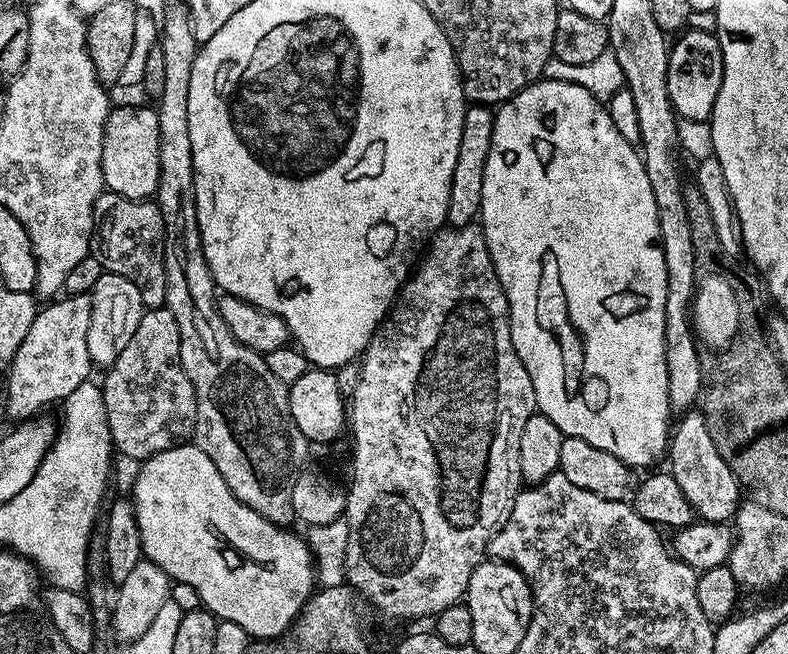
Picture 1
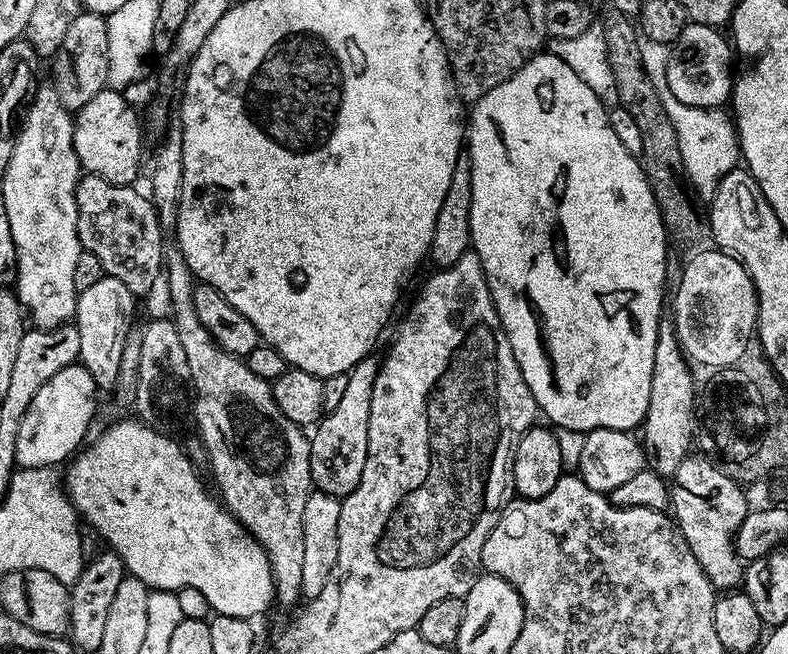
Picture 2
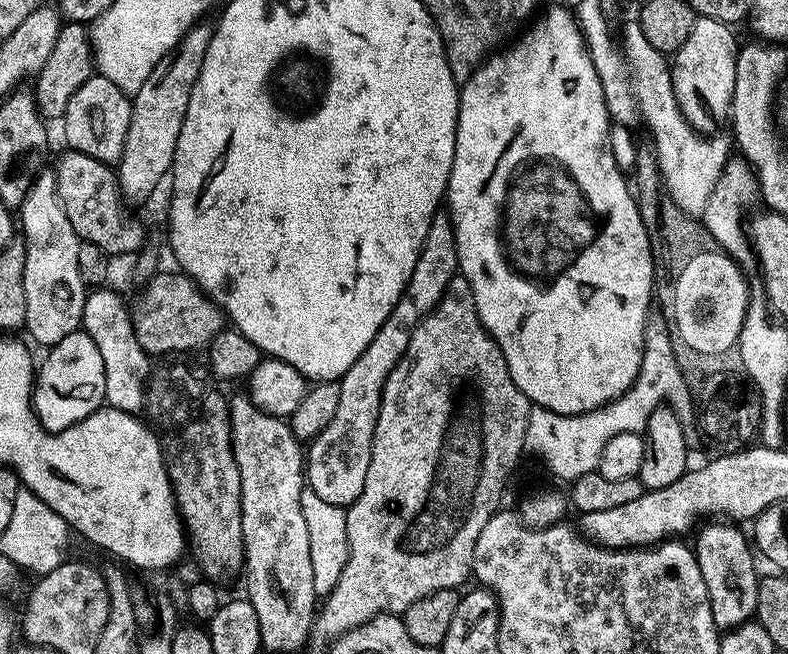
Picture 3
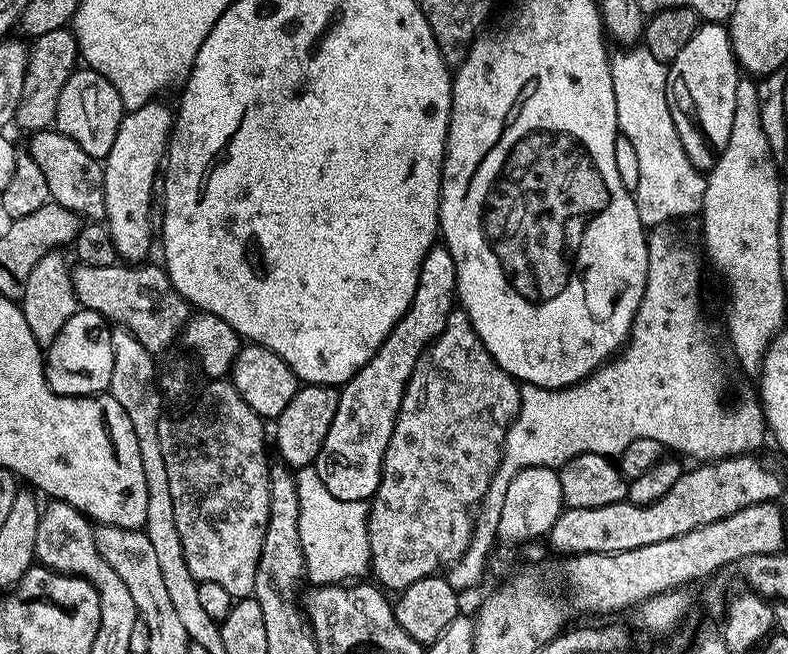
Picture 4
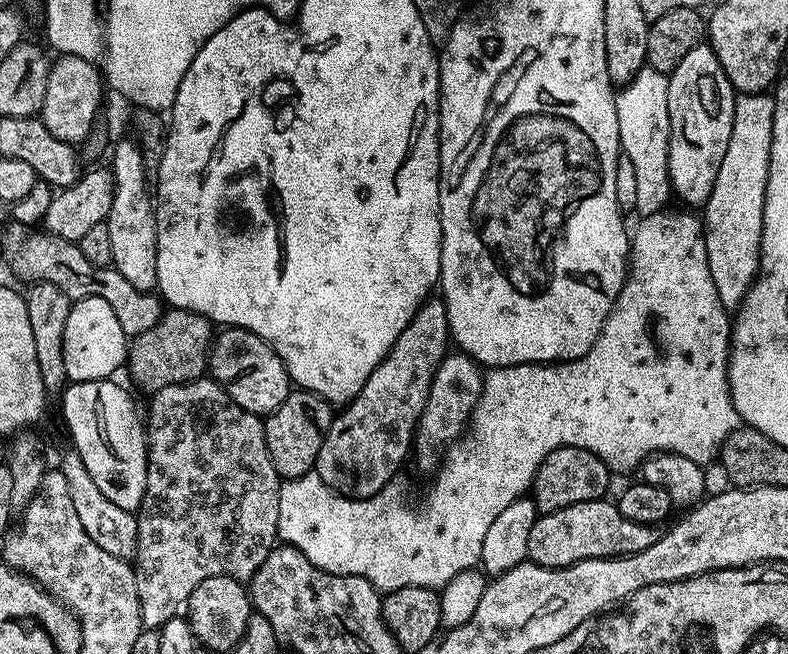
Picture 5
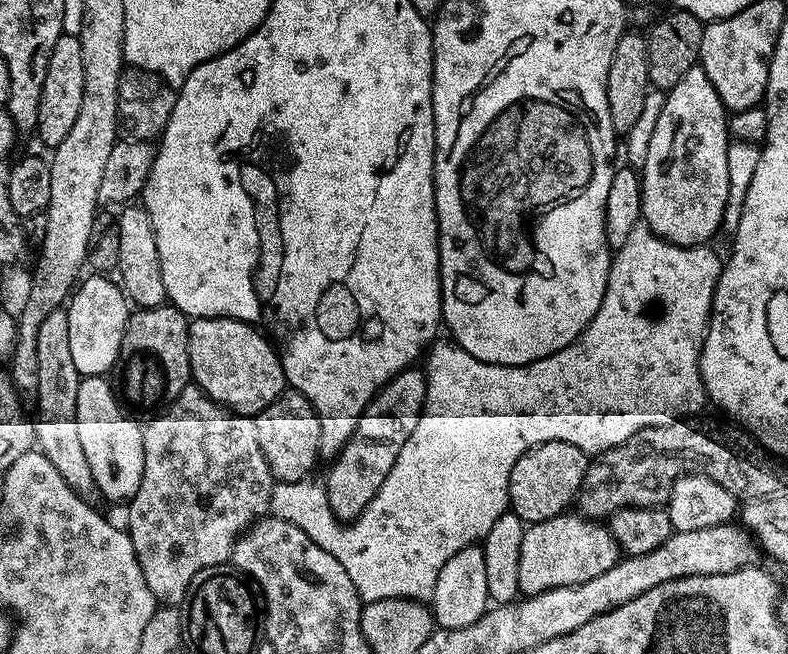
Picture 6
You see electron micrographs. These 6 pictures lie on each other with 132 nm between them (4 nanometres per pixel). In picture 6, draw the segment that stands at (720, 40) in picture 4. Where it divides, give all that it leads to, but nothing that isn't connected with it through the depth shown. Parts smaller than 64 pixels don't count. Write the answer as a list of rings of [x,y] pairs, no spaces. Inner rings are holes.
[[[697,66],[686,70],[686,74],[682,74],[682,79],[678,81],[678,86],[667,89],[662,114],[658,114],[654,135],[650,138],[650,150],[646,150],[646,162],[639,169],[642,186],[640,215],[643,223],[648,224],[658,238],[689,248],[708,244],[711,236],[721,230],[727,206],[727,192],[730,190],[727,170],[727,150],[730,143],[728,119],[730,116],[722,98],[718,98],[718,90],[714,90],[710,78],[706,78],[704,68]]]

